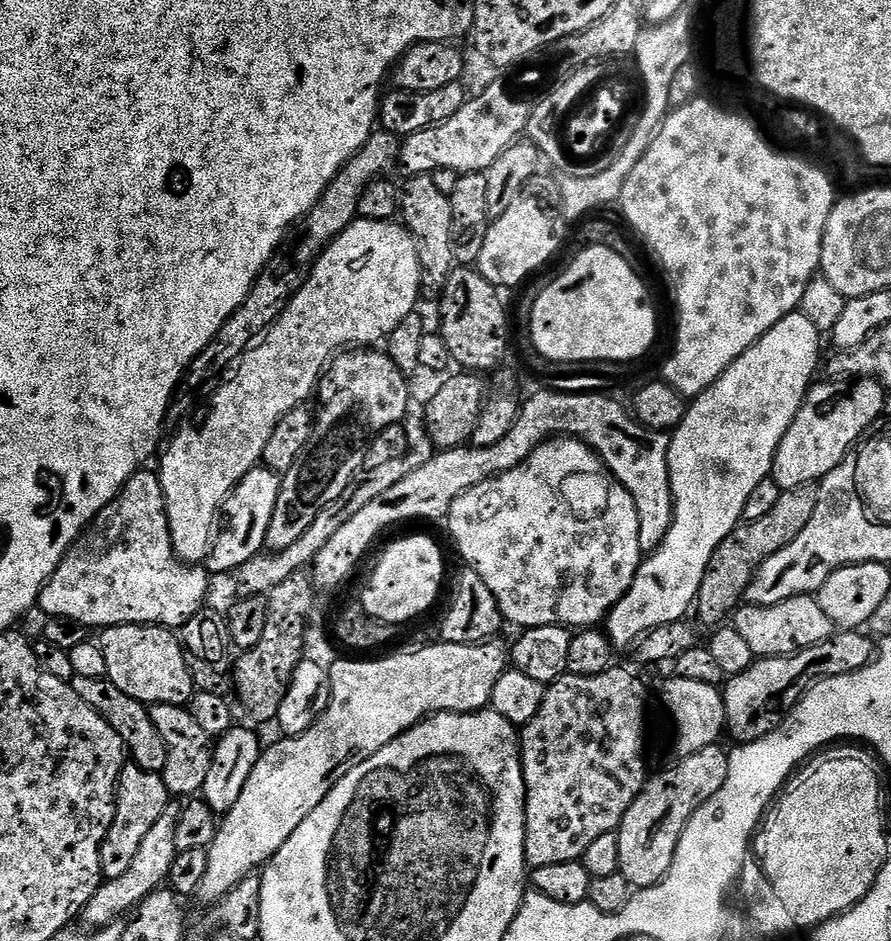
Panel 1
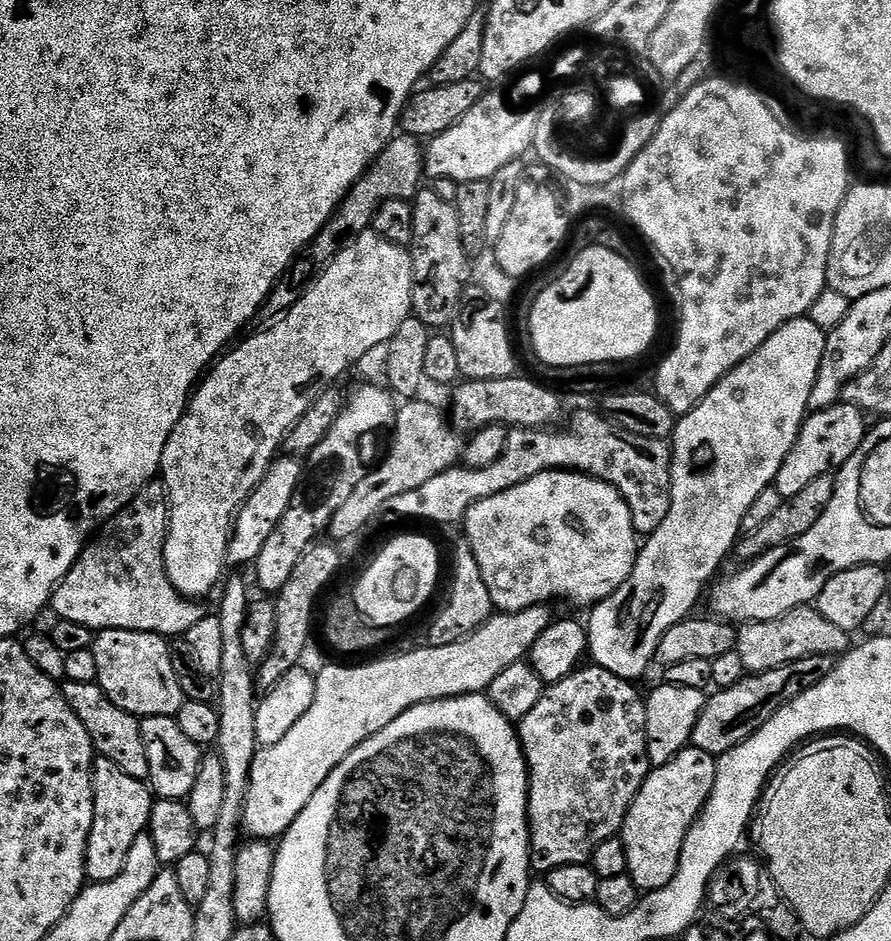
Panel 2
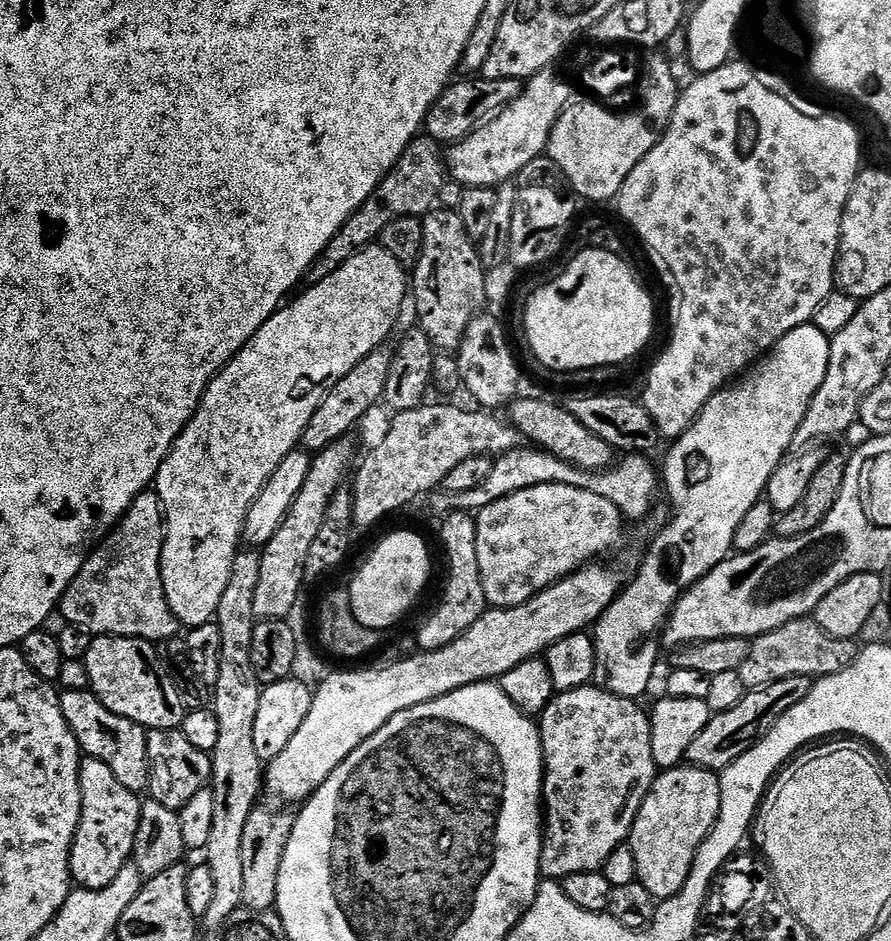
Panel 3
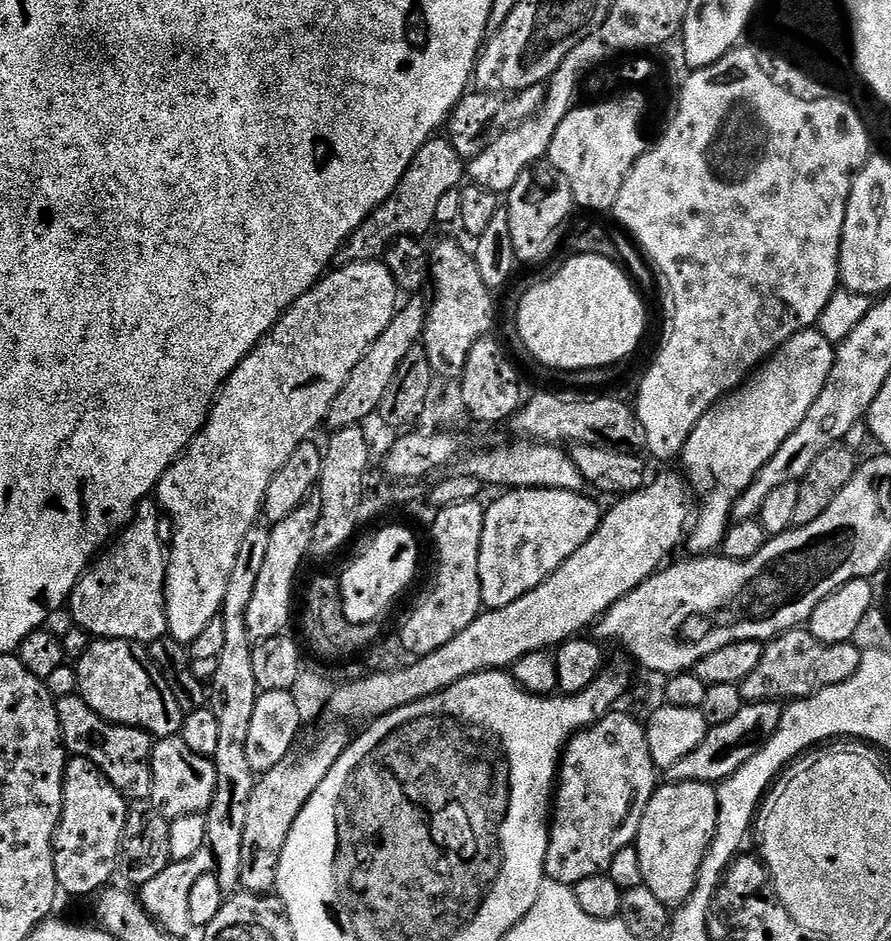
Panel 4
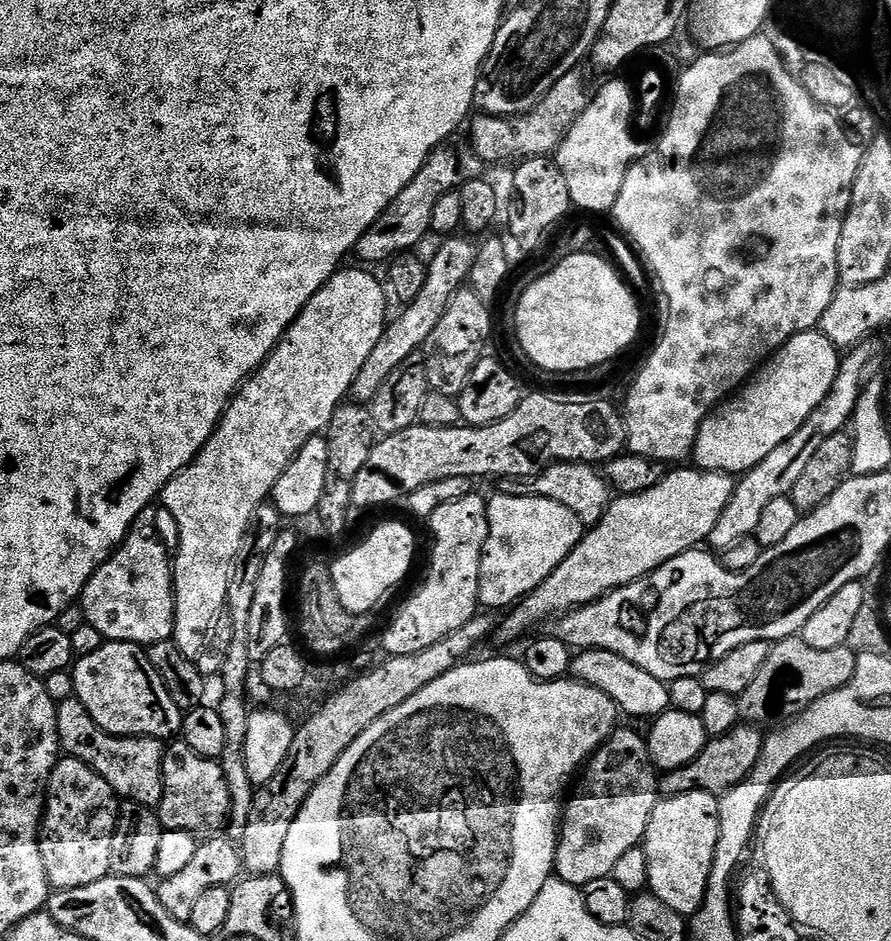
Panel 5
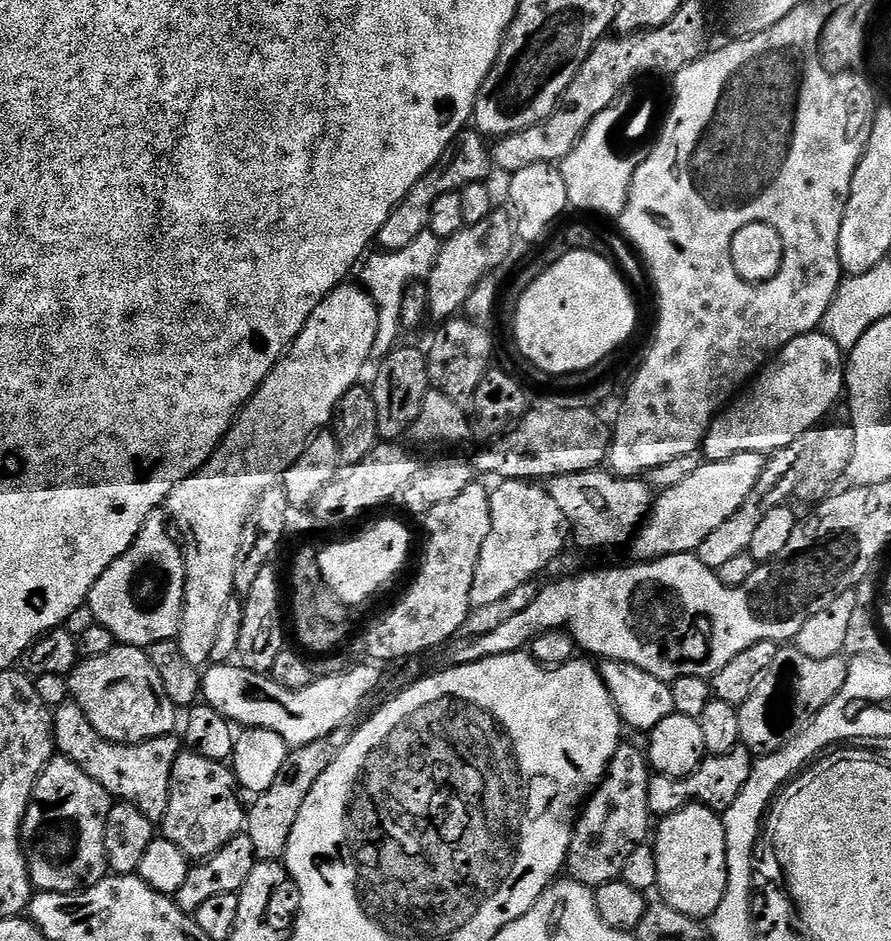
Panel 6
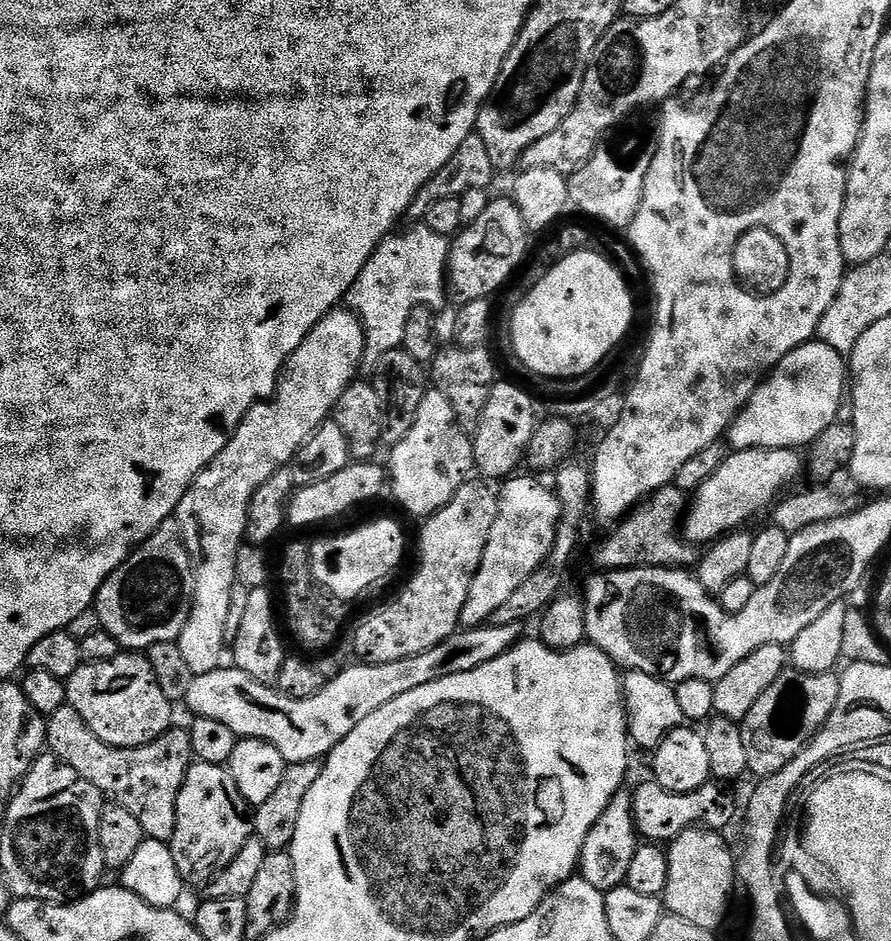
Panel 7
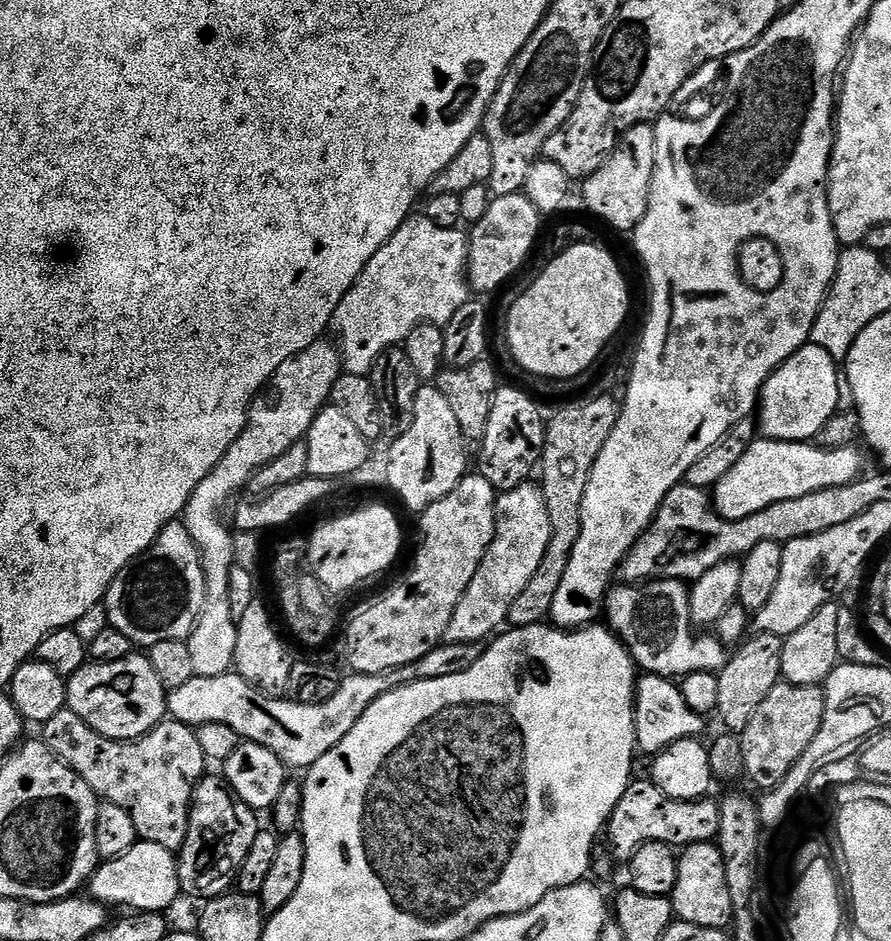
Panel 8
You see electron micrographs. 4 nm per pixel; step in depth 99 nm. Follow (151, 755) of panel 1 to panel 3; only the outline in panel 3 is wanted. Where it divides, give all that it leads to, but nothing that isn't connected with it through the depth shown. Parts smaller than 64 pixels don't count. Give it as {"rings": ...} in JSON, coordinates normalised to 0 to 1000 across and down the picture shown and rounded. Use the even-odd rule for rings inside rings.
{"rings":[[[101,733],[68,734],[67,749],[79,776],[83,776],[83,784],[88,784],[91,800],[110,806],[110,810],[119,810],[128,827],[132,827],[141,840],[154,844],[165,843],[168,831],[166,778],[155,767],[146,767],[146,763],[128,759],[128,755],[119,755],[119,750],[114,750],[114,746]]]}

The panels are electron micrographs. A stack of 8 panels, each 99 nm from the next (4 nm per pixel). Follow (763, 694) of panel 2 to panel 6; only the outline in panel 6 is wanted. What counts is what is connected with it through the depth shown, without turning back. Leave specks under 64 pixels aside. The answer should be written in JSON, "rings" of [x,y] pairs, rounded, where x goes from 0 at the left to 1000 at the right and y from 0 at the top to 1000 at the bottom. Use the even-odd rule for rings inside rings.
{"rings":[[[827,793],[809,803],[791,802],[790,809],[773,825],[733,824],[727,836],[727,859],[736,869],[756,865],[772,854],[787,854],[811,865],[819,857],[824,857],[824,848],[833,844],[833,835],[837,835],[842,827],[845,811],[846,804],[843,798],[834,793]]]}

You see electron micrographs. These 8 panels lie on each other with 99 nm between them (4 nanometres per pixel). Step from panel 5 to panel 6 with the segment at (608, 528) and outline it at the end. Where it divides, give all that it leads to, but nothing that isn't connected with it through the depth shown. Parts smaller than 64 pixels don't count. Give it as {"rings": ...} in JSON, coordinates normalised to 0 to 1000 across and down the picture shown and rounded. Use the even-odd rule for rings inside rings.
{"rings":[[[838,480],[824,482],[824,487],[790,491],[783,499],[779,499],[779,504],[774,504],[774,508],[770,508],[770,512],[740,524],[733,530],[726,553],[708,571],[707,579],[714,590],[710,592],[718,597],[731,597],[742,595],[744,591],[780,588],[781,582],[792,576],[792,571],[800,563],[806,563],[815,550],[824,547],[833,533],[837,533],[855,504],[859,488],[856,480]]]}

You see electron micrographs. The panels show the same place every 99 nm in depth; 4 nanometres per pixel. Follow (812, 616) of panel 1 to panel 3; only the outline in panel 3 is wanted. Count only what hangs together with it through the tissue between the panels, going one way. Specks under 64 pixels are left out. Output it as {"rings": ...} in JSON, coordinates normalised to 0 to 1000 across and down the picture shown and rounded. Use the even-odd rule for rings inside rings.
{"rings":[[[914,657],[888,659],[873,670],[847,677],[841,683],[837,704],[833,704],[829,716],[836,732],[854,731],[864,725],[892,718],[924,721],[949,712],[961,701],[963,684],[961,680],[936,678],[918,665]]]}

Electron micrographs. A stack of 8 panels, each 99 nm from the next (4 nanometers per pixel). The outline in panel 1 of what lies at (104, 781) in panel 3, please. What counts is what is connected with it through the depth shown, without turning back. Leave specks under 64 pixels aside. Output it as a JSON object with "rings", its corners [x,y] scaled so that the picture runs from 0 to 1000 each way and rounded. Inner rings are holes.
{"rings":[[[152,810],[140,811],[139,817],[135,820],[135,832],[130,843],[128,874],[112,900],[112,929],[117,935],[134,933],[136,929],[141,929],[141,925],[146,925],[146,920],[150,917],[150,912],[155,909],[155,902],[158,901],[164,886],[168,886],[173,874],[177,874],[177,869],[182,869],[184,862],[191,858],[191,850],[189,849],[191,849],[191,843],[181,821],[157,816]]]}

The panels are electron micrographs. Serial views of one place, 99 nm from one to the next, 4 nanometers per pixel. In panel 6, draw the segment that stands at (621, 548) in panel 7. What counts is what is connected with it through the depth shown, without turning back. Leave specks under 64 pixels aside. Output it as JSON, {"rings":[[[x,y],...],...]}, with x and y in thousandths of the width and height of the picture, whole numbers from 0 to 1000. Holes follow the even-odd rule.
{"rings":[[[682,499],[621,506],[613,522],[635,550],[641,577],[660,587],[691,582],[696,574],[704,575],[726,553],[734,530],[732,519],[722,509],[692,506]]]}

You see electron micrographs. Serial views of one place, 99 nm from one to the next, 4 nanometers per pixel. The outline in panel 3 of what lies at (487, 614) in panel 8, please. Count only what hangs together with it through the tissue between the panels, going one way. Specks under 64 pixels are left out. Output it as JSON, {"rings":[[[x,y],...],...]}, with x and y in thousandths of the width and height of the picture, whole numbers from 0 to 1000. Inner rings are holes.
{"rings":[[[609,514],[608,516],[595,516],[590,521],[581,521],[581,525],[572,525],[568,529],[563,529],[559,533],[550,533],[550,538],[540,540],[533,545],[534,562],[536,563],[536,606],[541,610],[541,627],[545,631],[549,643],[553,646],[576,646],[586,640],[590,640],[595,635],[599,635],[608,627],[613,627],[618,621],[639,612],[648,604],[655,603],[657,599],[668,596],[677,587],[682,587],[696,574],[696,569],[700,565],[701,549],[696,547],[694,538],[689,538],[689,533],[685,533],[680,529],[676,529],[676,525],[662,525],[662,521],[649,521],[644,516],[635,516],[634,514]]]}

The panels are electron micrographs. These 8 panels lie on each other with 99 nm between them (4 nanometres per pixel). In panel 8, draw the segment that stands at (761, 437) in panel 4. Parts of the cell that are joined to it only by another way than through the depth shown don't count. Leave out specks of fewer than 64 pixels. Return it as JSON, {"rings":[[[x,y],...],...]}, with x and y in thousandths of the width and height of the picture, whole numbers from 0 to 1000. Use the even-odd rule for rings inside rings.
{"rings":[[[910,363],[897,370],[857,408],[851,430],[851,459],[859,468],[915,469],[916,462],[937,442],[945,417],[945,395],[941,385]]]}

